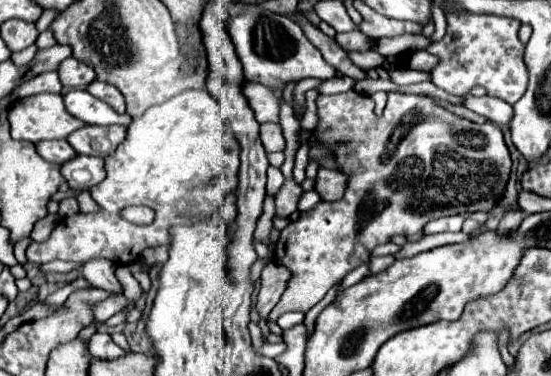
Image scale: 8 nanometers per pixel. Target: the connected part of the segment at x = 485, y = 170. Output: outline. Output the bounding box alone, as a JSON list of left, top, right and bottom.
[270,90,512,321]

